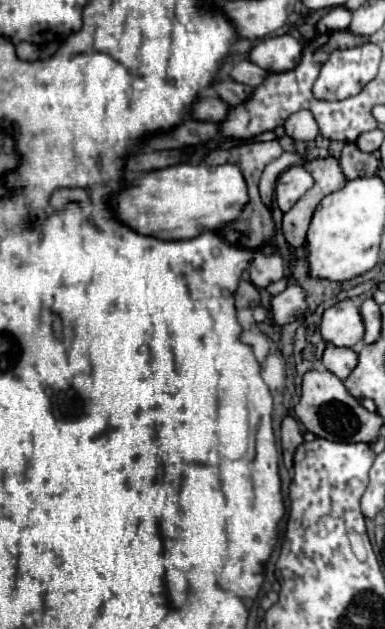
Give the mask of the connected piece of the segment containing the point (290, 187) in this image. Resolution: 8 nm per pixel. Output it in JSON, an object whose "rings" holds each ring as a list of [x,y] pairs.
{"rings":[[[303,166],[287,168],[277,178],[277,186],[275,186],[277,206],[283,212],[289,212],[311,186],[313,186],[313,176],[309,176],[309,172],[305,172]]]}

